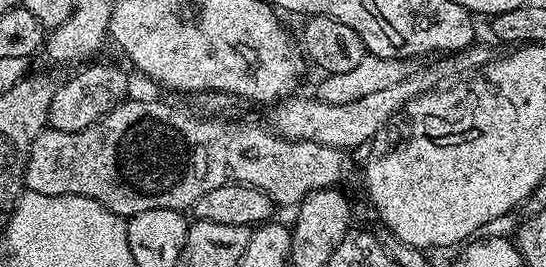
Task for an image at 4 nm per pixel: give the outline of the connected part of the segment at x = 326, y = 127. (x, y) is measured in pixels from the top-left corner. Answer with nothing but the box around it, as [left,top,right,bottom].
[270,65,453,151]

